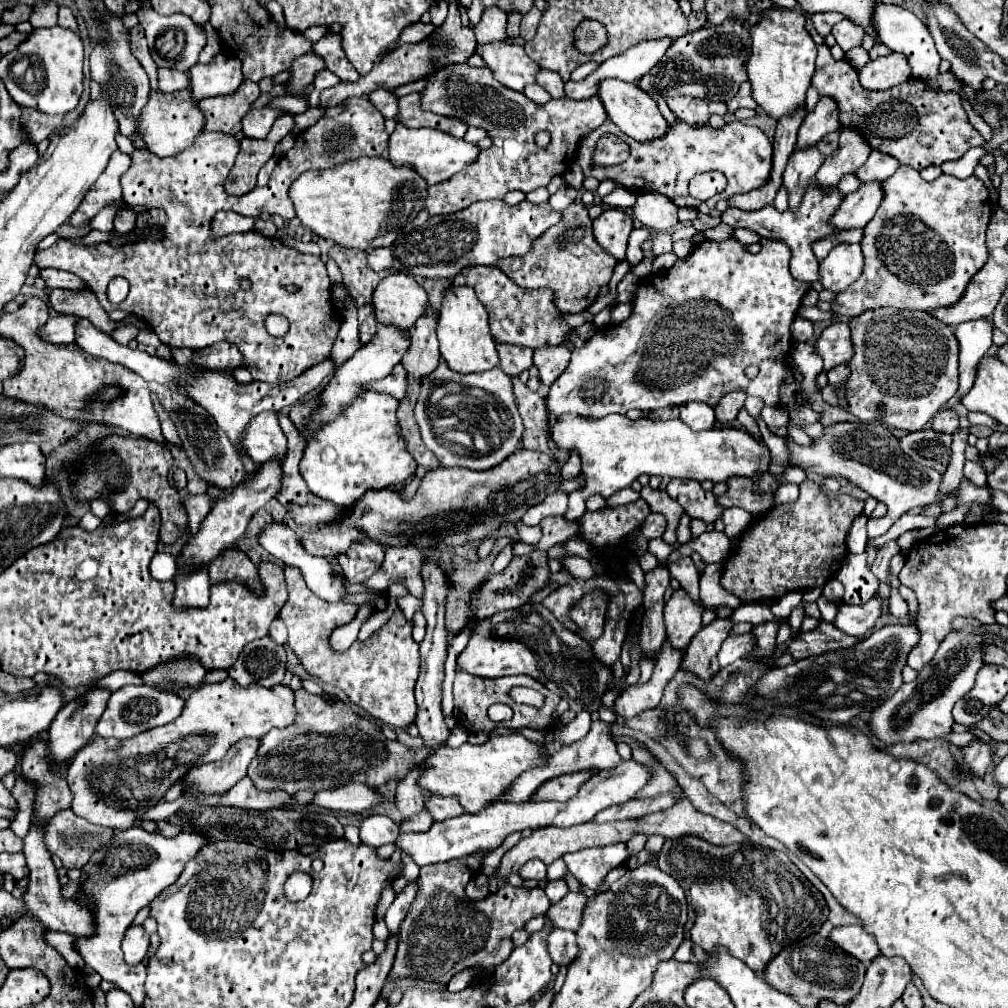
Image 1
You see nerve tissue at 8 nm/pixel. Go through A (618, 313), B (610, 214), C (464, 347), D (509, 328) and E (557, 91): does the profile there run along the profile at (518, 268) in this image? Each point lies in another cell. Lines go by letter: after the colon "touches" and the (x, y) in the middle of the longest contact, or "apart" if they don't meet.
A: apart
B: touches (599, 244)
C: apart
D: touches (526, 288)
E: apart

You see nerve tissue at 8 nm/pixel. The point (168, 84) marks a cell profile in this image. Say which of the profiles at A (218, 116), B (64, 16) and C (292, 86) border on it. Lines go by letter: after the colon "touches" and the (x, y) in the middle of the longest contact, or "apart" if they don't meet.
A: apart
B: apart
C: apart

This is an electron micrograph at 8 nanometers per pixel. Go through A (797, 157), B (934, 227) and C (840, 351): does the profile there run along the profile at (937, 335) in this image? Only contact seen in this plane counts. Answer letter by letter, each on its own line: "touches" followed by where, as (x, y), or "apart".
A: apart
B: touches (889, 306)
C: touches (852, 342)

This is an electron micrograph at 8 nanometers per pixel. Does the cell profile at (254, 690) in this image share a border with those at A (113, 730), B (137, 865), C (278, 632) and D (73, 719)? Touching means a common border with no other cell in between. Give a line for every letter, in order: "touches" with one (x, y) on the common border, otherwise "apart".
A: touches (145, 730)
B: touches (125, 830)
C: apart
D: touches (80, 748)

